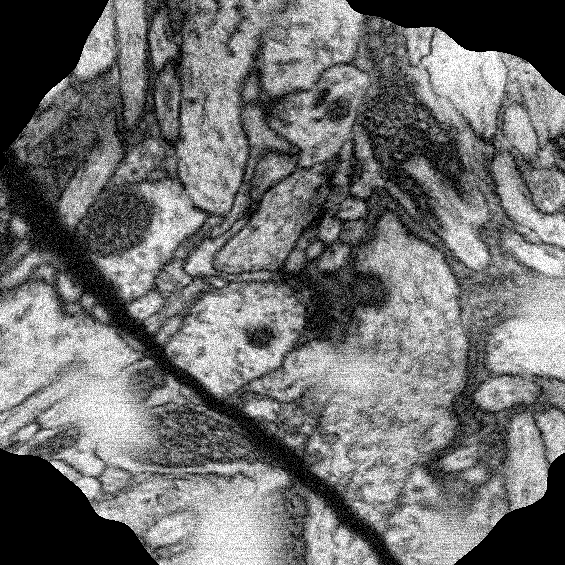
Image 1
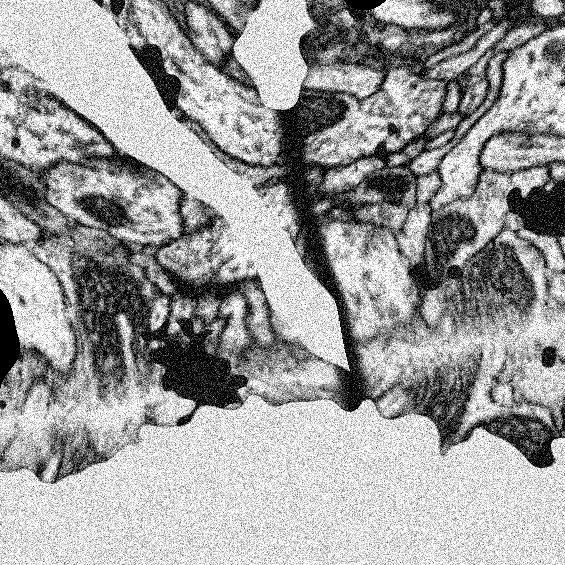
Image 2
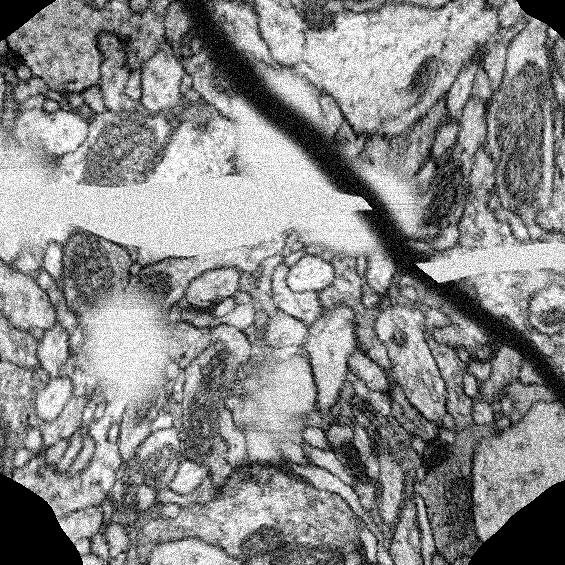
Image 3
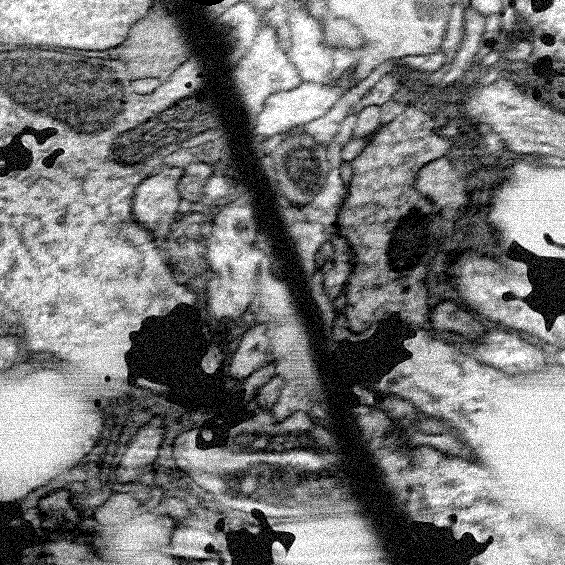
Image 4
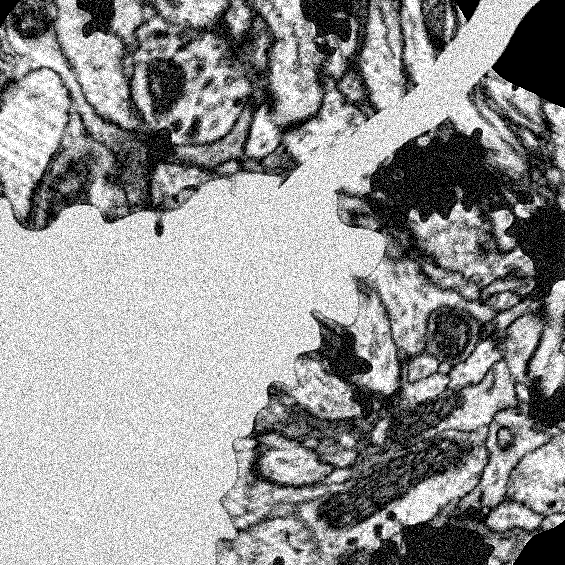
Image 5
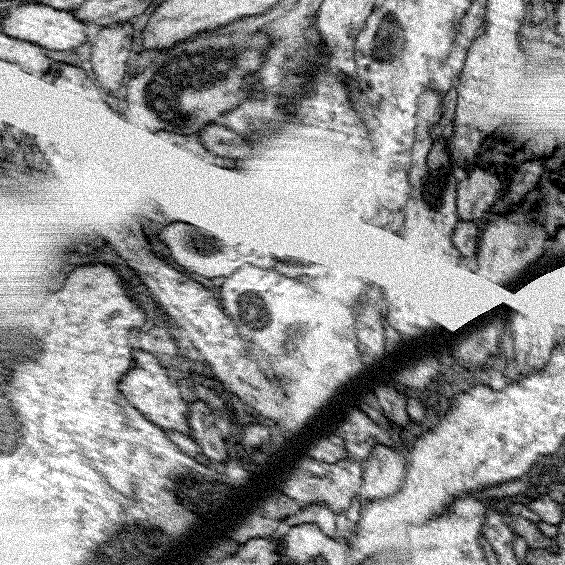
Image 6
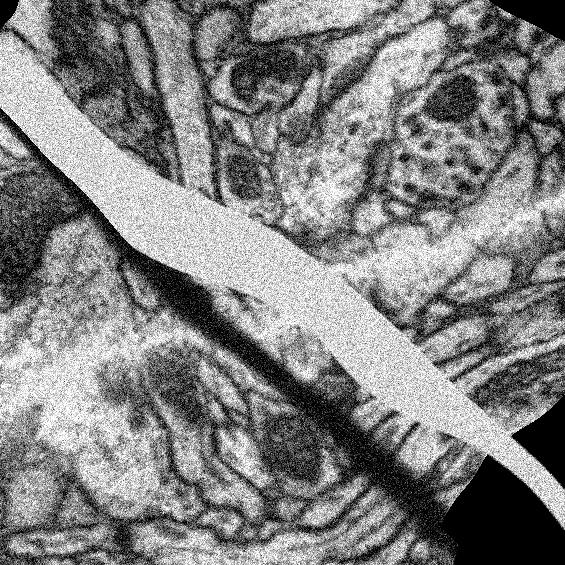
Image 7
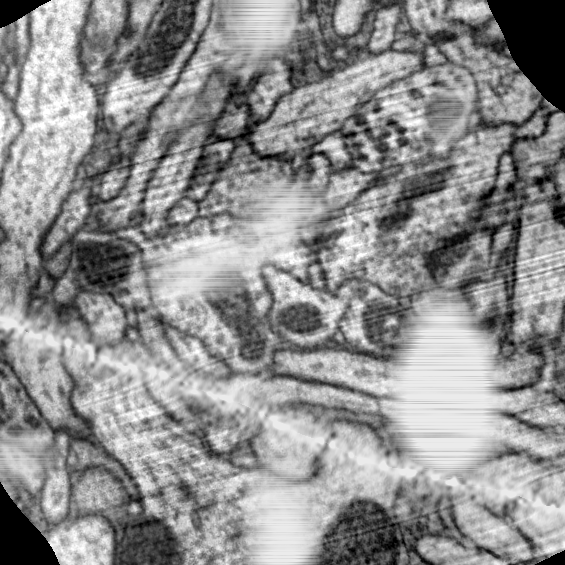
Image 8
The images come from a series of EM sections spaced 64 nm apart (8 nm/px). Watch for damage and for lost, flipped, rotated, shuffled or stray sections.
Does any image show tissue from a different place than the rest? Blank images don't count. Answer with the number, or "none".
3

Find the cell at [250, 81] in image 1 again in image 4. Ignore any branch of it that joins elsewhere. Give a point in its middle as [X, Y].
[446, 443]

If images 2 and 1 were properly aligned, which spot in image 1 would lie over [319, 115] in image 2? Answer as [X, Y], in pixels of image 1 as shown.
[113, 232]

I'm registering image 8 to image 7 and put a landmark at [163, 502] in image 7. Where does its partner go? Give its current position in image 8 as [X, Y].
[81, 372]

